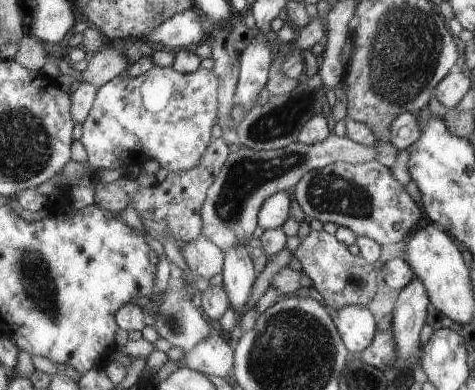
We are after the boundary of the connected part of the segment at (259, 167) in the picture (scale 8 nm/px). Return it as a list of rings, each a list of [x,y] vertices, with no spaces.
[[[332,132],[328,139],[313,145],[290,143],[277,150],[255,151],[240,147],[237,152],[228,155],[227,162],[220,169],[220,175],[213,180],[200,210],[203,227],[200,235],[211,240],[221,251],[235,246],[245,245],[257,225],[257,214],[263,202],[281,190],[290,192],[305,172],[321,169],[334,162],[350,164],[376,161],[375,145],[362,146],[349,140],[339,138]]]

